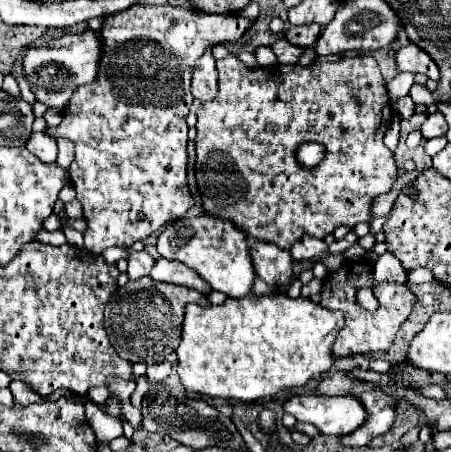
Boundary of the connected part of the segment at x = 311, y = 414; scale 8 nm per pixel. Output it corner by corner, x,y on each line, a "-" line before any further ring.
292,396
282,408
298,422
310,422
322,434
332,436
350,434
366,420
366,410
354,396

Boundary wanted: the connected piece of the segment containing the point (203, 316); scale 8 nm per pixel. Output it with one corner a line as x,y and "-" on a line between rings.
248,294
246,298
226,298
222,306
202,308
198,304
188,304
182,324
182,340
176,348
178,376
186,390
206,396
236,398
244,402
274,396
282,388
304,386
310,378
330,370
334,362
332,344
340,326
344,326
342,312
326,310
304,296
290,298
286,294

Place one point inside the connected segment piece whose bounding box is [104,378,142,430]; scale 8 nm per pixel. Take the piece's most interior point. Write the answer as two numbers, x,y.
119,404

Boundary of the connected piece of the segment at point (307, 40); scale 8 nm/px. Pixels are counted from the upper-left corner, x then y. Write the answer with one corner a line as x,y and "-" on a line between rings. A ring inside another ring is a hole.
306,24
306,26
290,26
286,32
284,32
284,38
294,44
294,46
302,46
302,48
308,48
308,46
314,46
314,42
318,40
320,36
320,26
318,24

